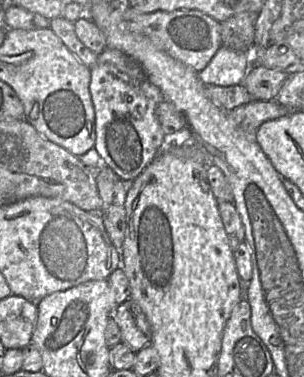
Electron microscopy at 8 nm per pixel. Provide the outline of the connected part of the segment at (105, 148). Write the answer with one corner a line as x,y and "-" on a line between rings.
106,47
91,67
90,93
95,110
95,148
101,162
109,166
123,181
132,183
161,152
164,132
156,115
156,107
164,101
161,90
152,84
142,67
117,49

